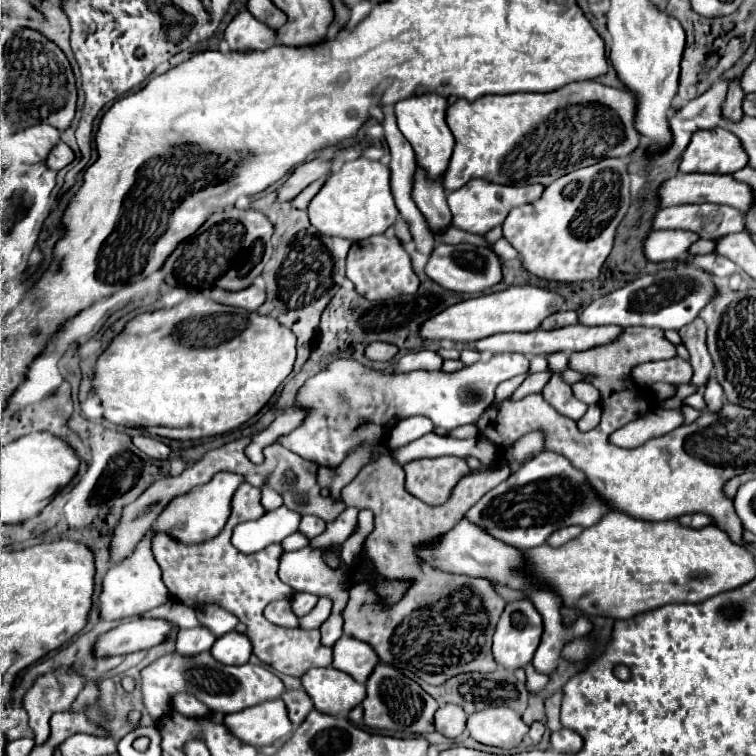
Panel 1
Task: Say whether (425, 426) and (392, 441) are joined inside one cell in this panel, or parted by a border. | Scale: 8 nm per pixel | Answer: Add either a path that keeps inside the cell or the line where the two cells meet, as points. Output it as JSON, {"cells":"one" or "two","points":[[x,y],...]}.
{"cells":"one","points":[[409,434]]}

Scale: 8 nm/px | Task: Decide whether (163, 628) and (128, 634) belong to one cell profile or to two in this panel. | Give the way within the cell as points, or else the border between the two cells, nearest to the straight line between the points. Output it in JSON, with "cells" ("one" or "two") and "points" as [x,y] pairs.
{"cells":"one","points":[[145,632]]}

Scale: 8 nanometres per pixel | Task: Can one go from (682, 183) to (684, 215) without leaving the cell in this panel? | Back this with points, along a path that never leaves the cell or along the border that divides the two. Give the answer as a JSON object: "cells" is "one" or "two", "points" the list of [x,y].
{"cells":"two","points":[[662,209],[685,204],[711,203],[718,205],[729,205],[733,208],[737,208],[737,210],[740,210],[742,213],[744,213]]}

